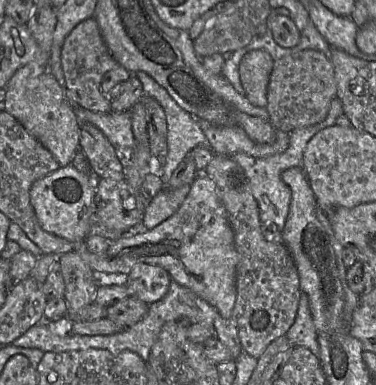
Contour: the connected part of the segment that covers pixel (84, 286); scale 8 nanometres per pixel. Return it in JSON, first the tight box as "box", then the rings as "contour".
{"box":[58,251,98,318],"contour":[[[74,251],[60,255],[58,262],[65,284],[66,316],[77,318],[77,313],[94,301],[98,287],[94,272]]]}

